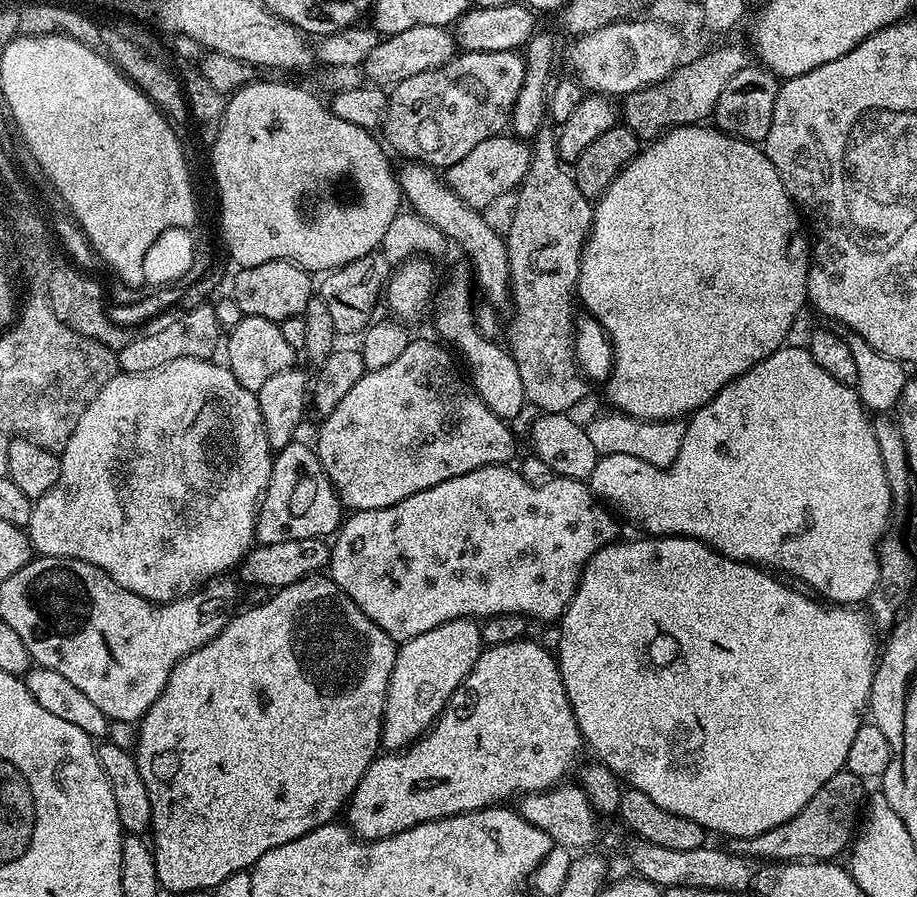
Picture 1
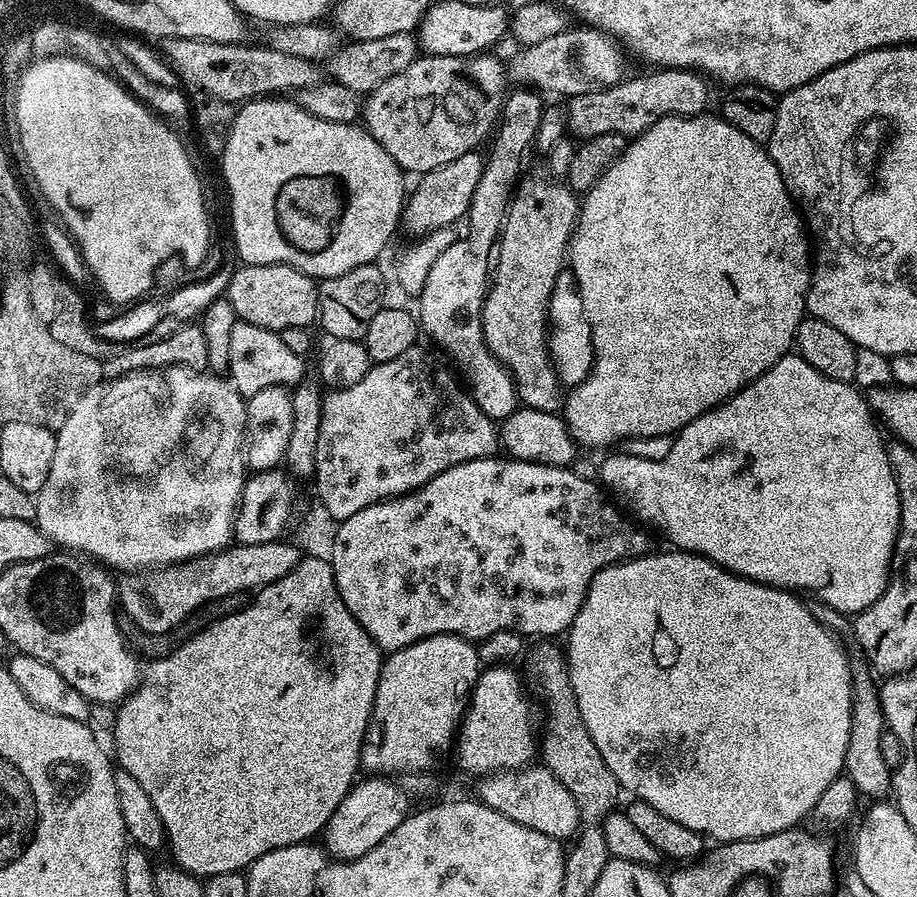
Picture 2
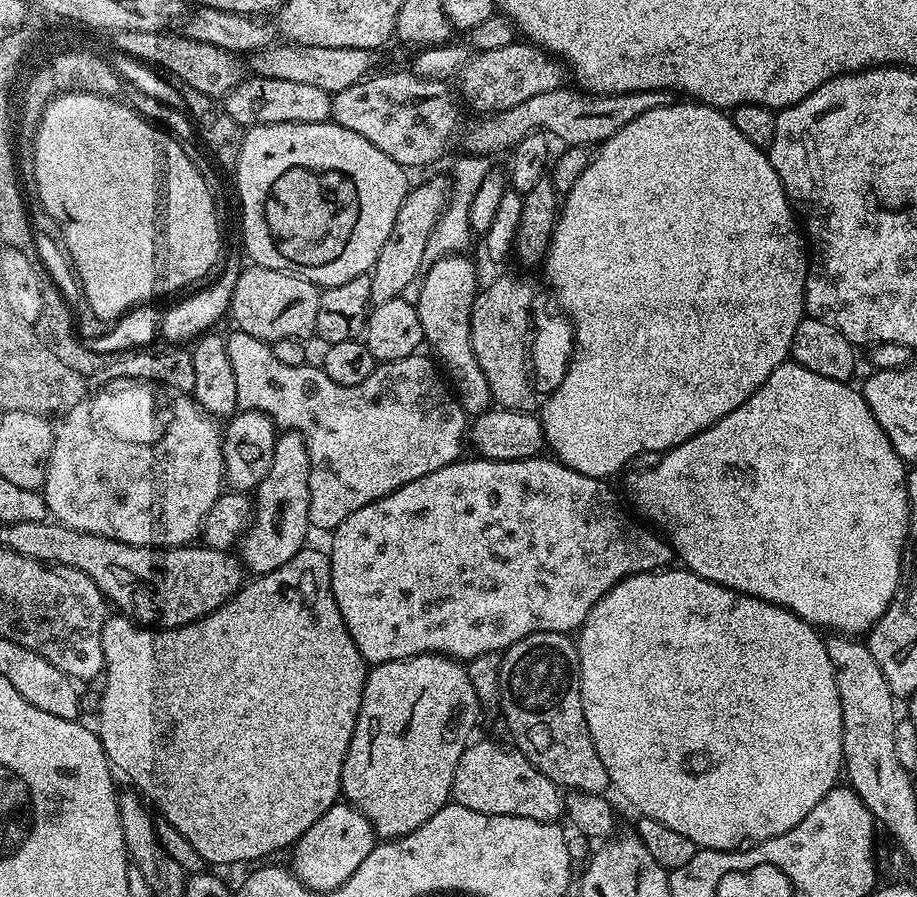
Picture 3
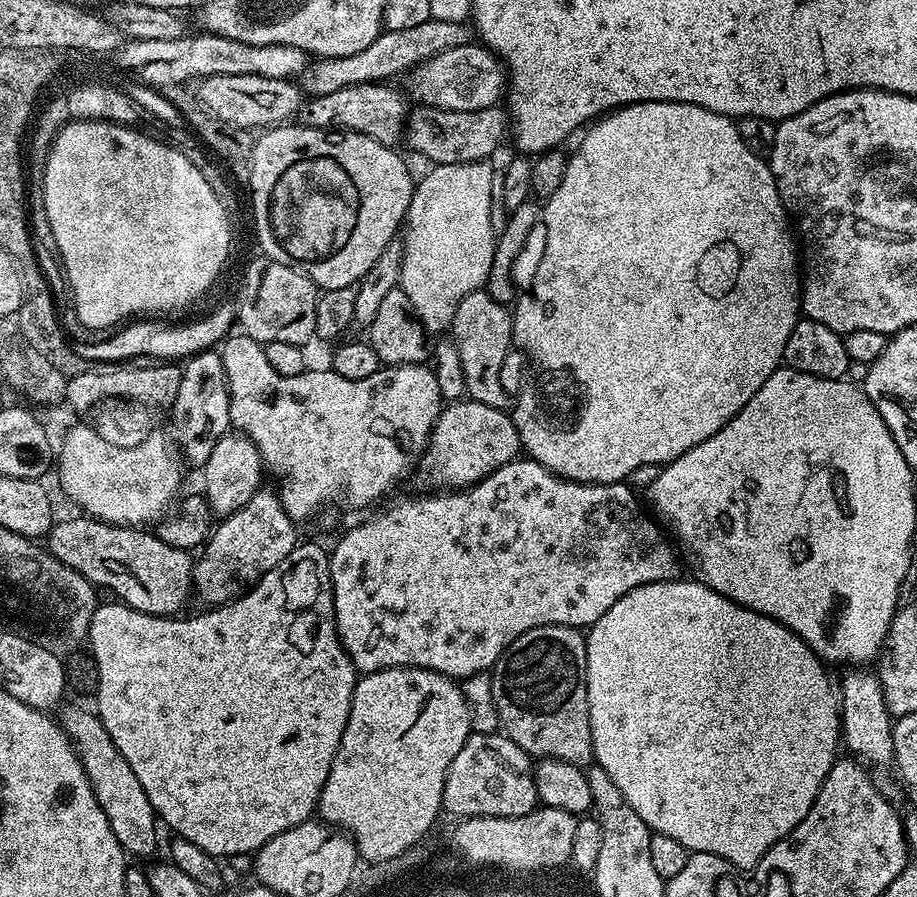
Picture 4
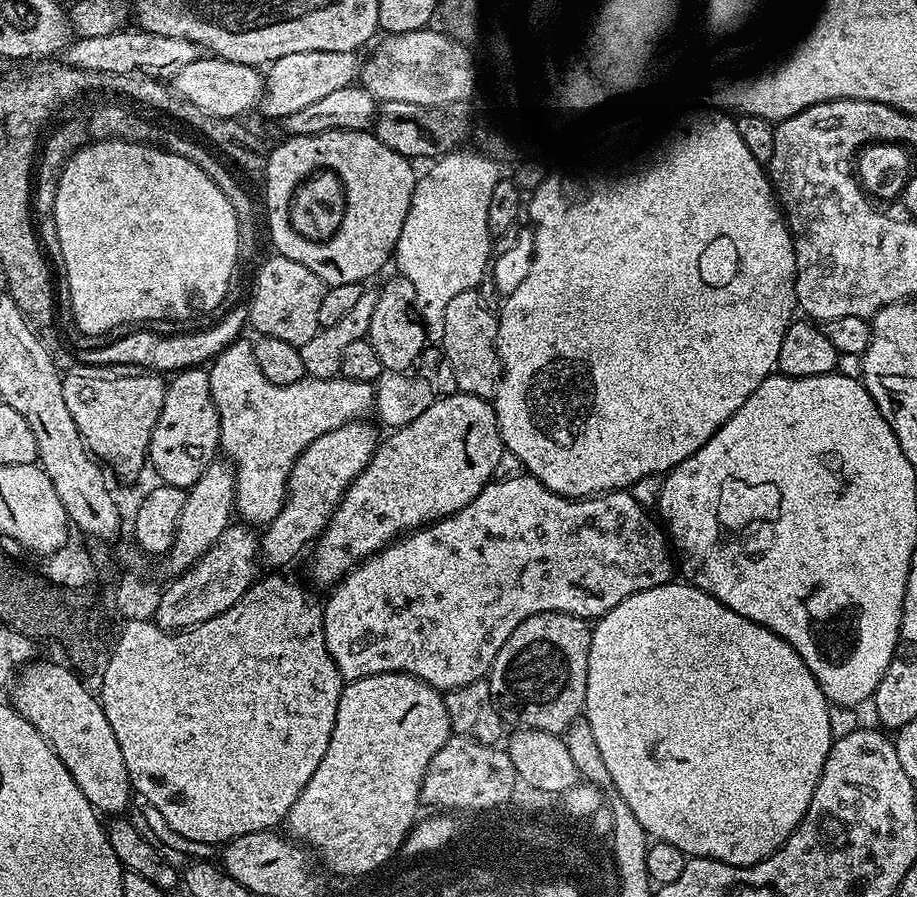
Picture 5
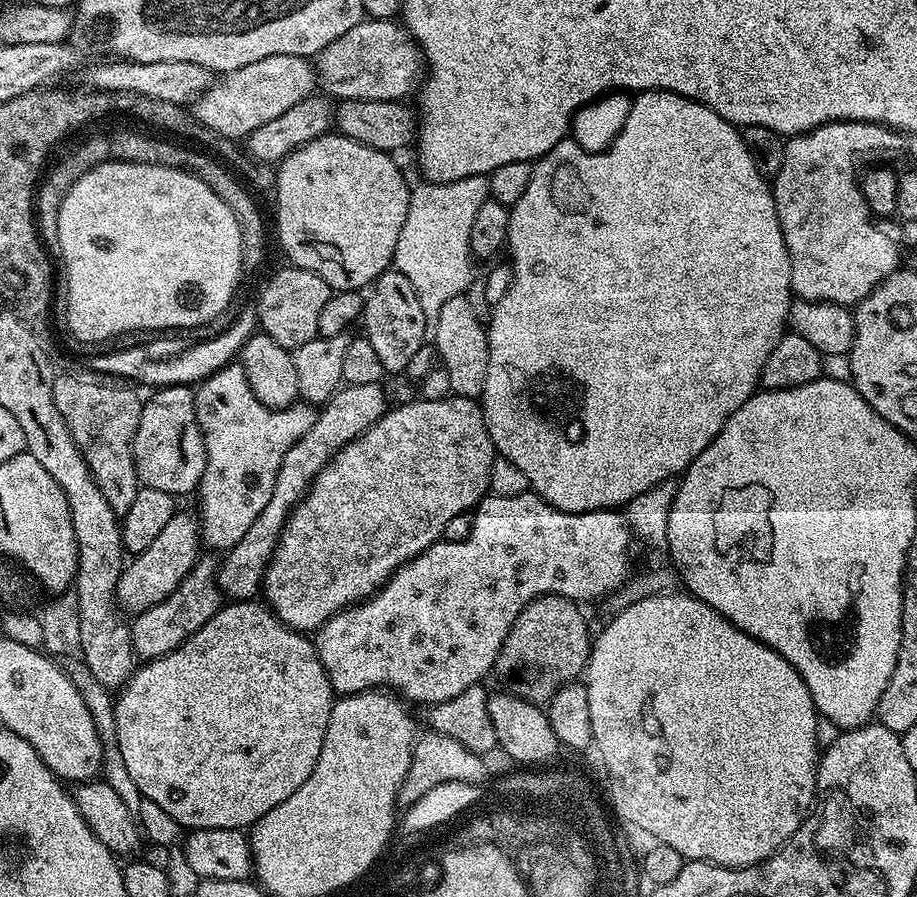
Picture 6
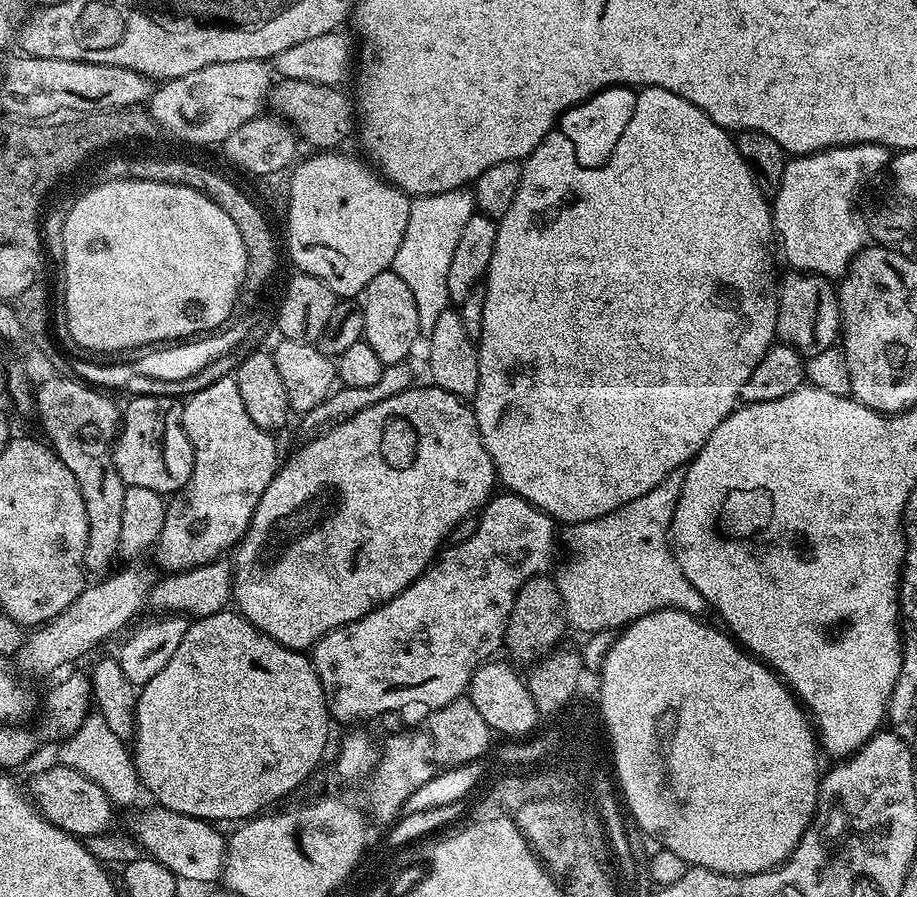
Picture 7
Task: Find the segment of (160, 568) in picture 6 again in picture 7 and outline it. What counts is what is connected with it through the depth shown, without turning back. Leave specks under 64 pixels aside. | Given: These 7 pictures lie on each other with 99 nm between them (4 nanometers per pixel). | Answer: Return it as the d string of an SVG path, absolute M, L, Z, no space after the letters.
M124 566L121 572L113 571L99 582L92 582L96 584L89 583L82 594L74 598L74 602L66 606L66 610L62 610L62 614L29 631L24 644L14 656L15 667L25 677L48 676L51 672L58 671L63 664L82 659L87 652L94 651L115 632L123 633L133 623L132 618L140 607L143 609L147 605L148 591L154 585L151 570L136 567L140 566Z

